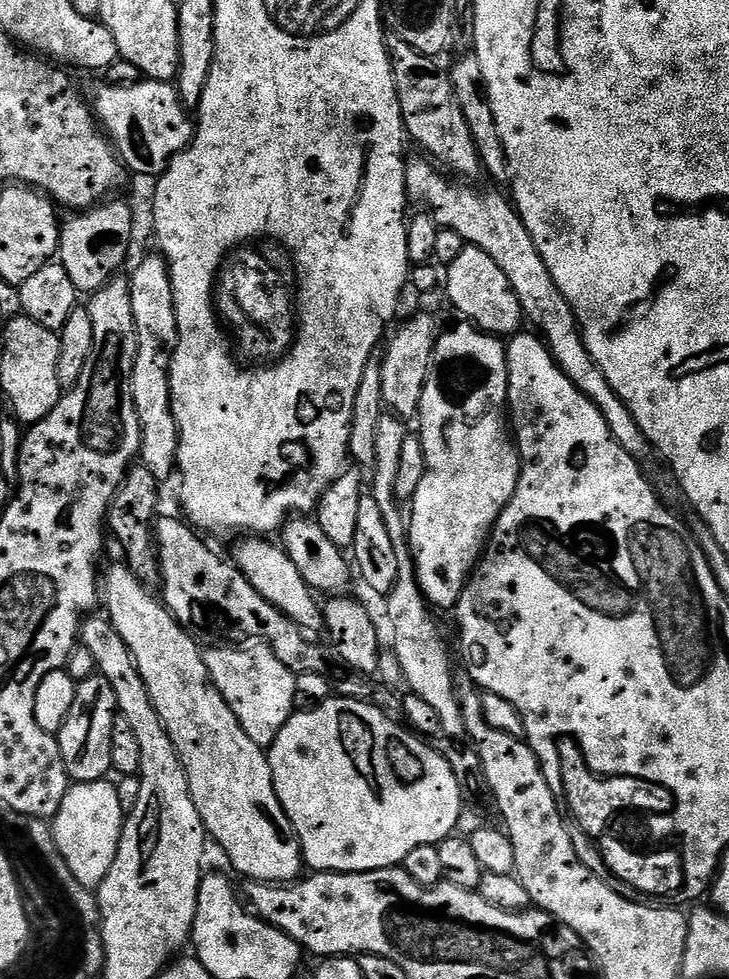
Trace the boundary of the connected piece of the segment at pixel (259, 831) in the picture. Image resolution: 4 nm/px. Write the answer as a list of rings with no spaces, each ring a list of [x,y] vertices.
[[[123,563],[114,565],[105,576],[103,573],[102,588],[108,591],[106,615],[118,634],[122,634],[122,642],[130,646],[138,674],[142,674],[142,682],[146,682],[150,702],[154,702],[154,710],[158,710],[158,718],[164,723],[166,734],[170,734],[170,742],[174,742],[174,750],[188,776],[188,789],[204,823],[205,833],[220,843],[229,862],[242,875],[248,876],[244,878],[249,881],[273,886],[295,881],[301,875],[300,868],[305,867],[304,854],[300,851],[294,826],[274,790],[265,749],[257,746],[250,734],[242,730],[234,710],[226,698],[222,698],[218,686],[214,686],[204,661],[204,652],[196,645],[193,633],[178,623],[163,603],[157,597],[155,600],[145,584]]]

